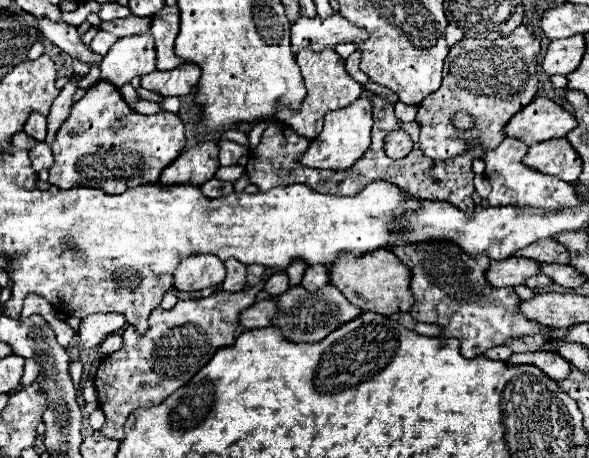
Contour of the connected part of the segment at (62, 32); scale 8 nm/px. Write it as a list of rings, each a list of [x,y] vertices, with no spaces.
[[[35,18],[39,32],[51,40],[55,46],[59,46],[63,52],[67,52],[69,56],[77,56],[81,62],[85,64],[99,64],[101,56],[97,56],[95,52],[91,52],[79,38],[77,28],[69,26],[65,22],[53,22],[49,18]]]

